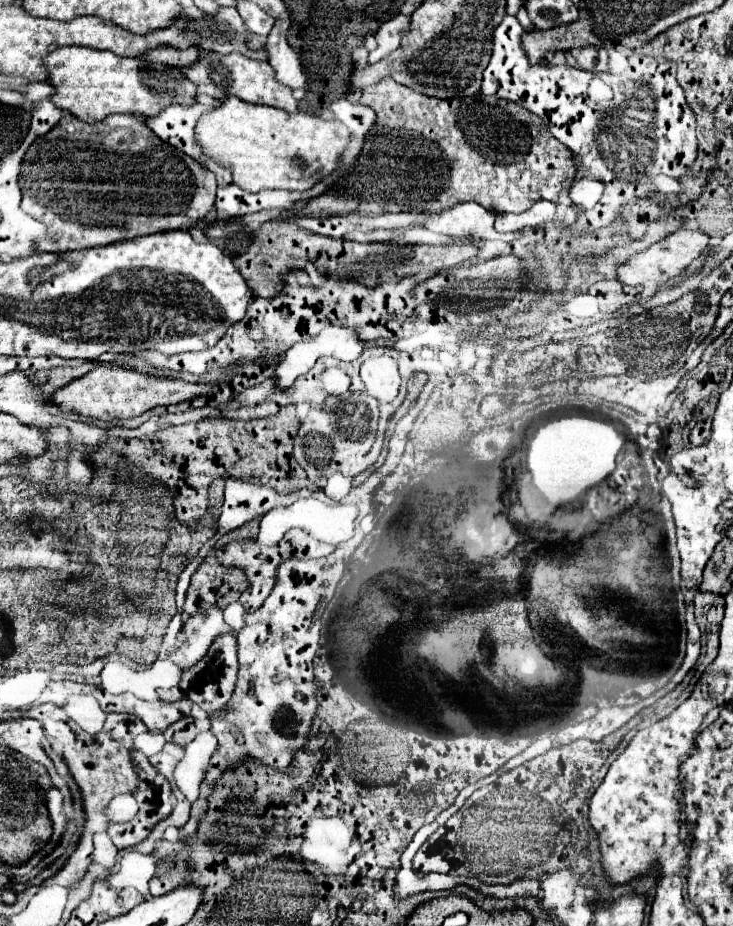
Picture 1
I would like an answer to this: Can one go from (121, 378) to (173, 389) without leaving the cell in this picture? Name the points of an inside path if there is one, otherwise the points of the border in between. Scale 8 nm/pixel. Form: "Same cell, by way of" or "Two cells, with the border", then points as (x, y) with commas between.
Same cell, by way of (147, 384)

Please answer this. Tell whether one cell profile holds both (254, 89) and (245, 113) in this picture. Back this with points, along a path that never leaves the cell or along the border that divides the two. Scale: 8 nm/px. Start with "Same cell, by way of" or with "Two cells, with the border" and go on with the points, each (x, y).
Two cells, with the border (222, 101), (230, 96), (235, 96), (250, 104), (273, 106), (291, 113), (299, 111)

